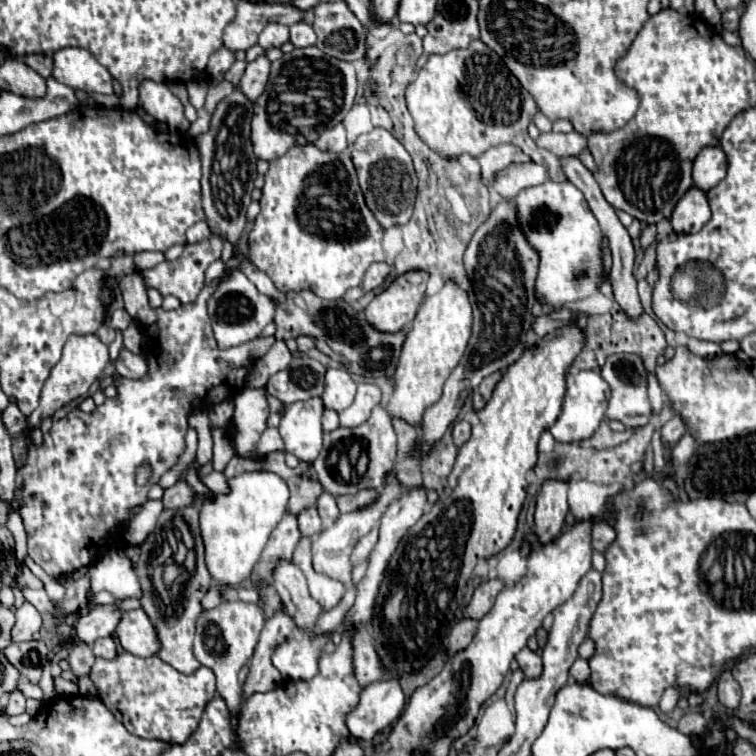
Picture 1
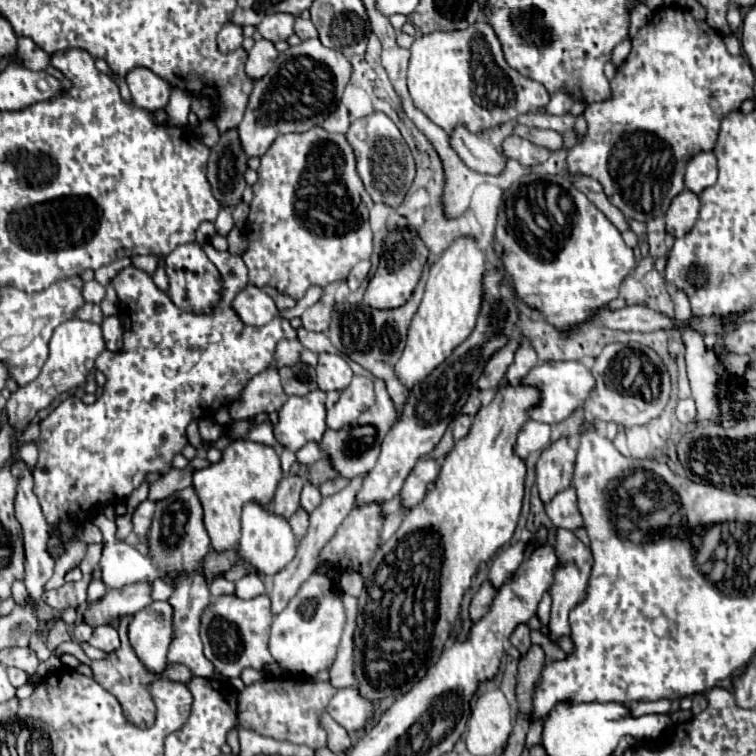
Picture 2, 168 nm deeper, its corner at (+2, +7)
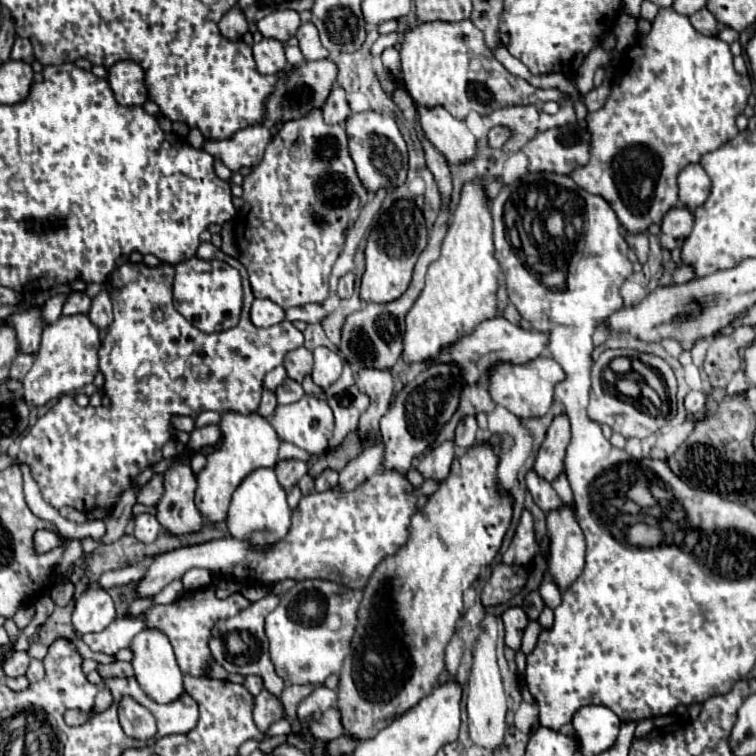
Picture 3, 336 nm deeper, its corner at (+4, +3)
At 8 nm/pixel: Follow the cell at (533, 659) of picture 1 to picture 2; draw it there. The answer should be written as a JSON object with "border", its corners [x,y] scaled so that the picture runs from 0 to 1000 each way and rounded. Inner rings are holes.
{"border":[[[687,825],[687,828],[679,833],[679,839],[676,839],[676,852],[689,862],[689,868],[694,868],[697,860],[700,860],[700,854],[702,854],[700,836],[702,836],[702,831],[700,831],[697,825]]]}

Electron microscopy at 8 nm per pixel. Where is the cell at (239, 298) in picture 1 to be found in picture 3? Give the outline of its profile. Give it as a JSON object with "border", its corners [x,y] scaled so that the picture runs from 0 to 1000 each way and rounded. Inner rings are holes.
{"border":[[[337,397],[332,405],[332,426],[343,434],[356,434],[377,423],[377,410],[358,397]]]}

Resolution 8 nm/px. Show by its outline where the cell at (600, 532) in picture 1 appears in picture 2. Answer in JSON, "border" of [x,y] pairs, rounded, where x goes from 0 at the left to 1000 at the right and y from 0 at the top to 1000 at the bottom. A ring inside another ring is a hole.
{"border":[[[750,646],[750,648],[734,653],[731,661],[724,664],[721,677],[729,685],[729,690],[734,693],[734,698],[761,701],[761,698],[771,696],[771,685],[763,672],[763,653],[758,646]]]}

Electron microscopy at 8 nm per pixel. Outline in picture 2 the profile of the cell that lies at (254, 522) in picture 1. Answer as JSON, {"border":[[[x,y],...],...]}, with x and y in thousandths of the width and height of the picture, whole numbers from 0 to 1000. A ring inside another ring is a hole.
{"border":[[[308,582],[295,595],[292,611],[279,614],[255,627],[255,646],[269,667],[271,698],[284,728],[303,728],[313,722],[321,667],[332,661],[358,664],[358,659],[364,656],[364,643],[369,640],[372,630],[374,630],[372,614],[364,595],[353,587],[332,582]]]}

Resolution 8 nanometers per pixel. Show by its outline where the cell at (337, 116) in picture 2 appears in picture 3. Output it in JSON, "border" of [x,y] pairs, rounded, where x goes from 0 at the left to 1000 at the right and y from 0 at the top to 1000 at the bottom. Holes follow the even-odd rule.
{"border":[[[446,114],[438,119],[427,140],[427,159],[433,164],[454,164],[459,156],[462,156],[462,138],[456,132],[456,119]]]}

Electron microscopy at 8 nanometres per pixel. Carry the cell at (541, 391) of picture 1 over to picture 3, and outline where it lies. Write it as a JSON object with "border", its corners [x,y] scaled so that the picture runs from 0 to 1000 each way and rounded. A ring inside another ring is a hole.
{"border":[[[636,585],[602,606],[594,630],[567,656],[557,680],[544,683],[541,712],[522,730],[509,735],[493,754],[480,778],[480,794],[472,810],[464,862],[456,868],[448,899],[451,955],[470,976],[493,976],[499,966],[520,955],[528,944],[565,921],[589,884],[589,854],[612,810],[612,783],[634,765],[636,751],[649,746],[676,696],[679,659],[665,651],[660,632],[660,598],[649,585]]]}

